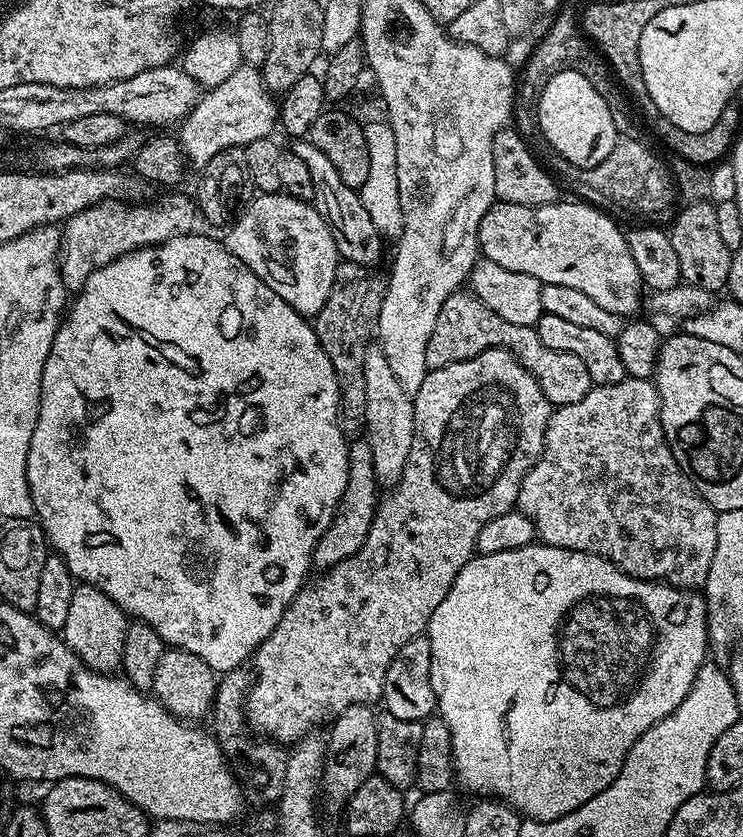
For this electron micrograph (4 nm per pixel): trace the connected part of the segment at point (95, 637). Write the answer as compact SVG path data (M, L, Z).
M80 584L74 590L74 598L70 598L70 615L62 630L62 639L70 651L92 671L112 674L121 667L122 646L126 642L129 623L129 617L113 600L106 598L102 590Z

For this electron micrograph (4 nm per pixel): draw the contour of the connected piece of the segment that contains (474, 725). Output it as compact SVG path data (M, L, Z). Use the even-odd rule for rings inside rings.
M539 542L527 544L518 550L502 550L502 554L490 554L489 556L473 555L472 559L466 562L466 566L462 566L458 578L454 578L454 586L450 586L450 594L446 594L446 598L442 598L438 610L434 610L434 614L428 623L426 635L430 642L430 654L432 655L432 661L430 662L430 686L434 686L436 712L443 718L446 726L450 730L452 761L456 763L456 776L459 779L464 779L464 784L470 791L480 792L476 794L484 798L495 797L497 800L503 800L505 804L516 809L521 817L530 820L557 820L558 818L562 818L566 814L578 810L578 806L590 802L590 798L597 796L604 788L608 788L610 782L614 782L614 778L618 778L618 774L624 765L626 754L630 754L634 742L638 742L638 738L642 738L642 734L646 730L650 730L650 726L654 726L659 720L669 716L680 705L682 698L686 698L686 694L690 690L690 686L694 682L698 670L704 665L706 657L710 652L710 641L708 638L708 601L699 591L676 588L673 584L665 584L663 582L639 580L630 574L626 574L617 564L612 564L601 556L586 554L578 550L566 550L565 548Z

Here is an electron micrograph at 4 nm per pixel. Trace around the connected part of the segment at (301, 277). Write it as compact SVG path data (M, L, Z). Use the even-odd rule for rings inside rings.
M280 192L255 198L249 199L231 221L226 237L228 249L295 312L305 318L315 318L318 310L326 306L326 298L330 298L336 267L342 263L340 252L334 246L334 234L315 203Z

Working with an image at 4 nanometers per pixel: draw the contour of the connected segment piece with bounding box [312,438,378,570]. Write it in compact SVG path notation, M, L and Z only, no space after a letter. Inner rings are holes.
M353 439L348 445L346 490L342 490L342 498L338 502L330 526L322 534L322 538L318 538L318 542L312 551L312 568L316 570L333 568L338 566L338 562L346 562L346 558L358 554L358 550L362 550L362 546L370 534L372 519L376 517L378 485L374 474L374 458L370 454L367 439L356 439Z

